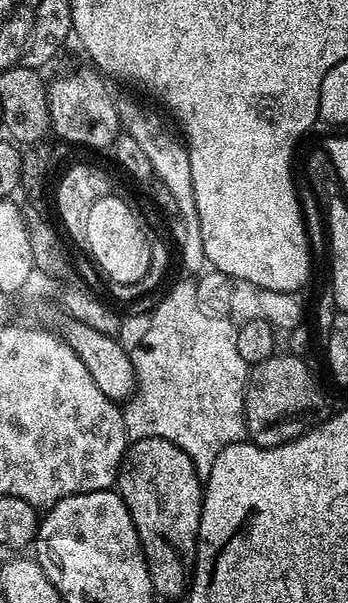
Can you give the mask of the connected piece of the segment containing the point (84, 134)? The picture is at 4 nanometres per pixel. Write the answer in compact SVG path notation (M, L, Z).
M76 68L47 85L51 131L84 148L111 149L122 132L116 100L104 85L105 77L88 68Z

